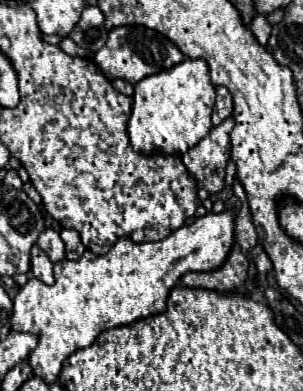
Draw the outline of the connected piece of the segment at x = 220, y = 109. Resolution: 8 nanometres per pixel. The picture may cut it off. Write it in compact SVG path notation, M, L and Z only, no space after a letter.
M218 86L216 88L216 104L214 104L214 112L212 112L212 124L218 126L230 114L232 114L232 96L224 86Z

